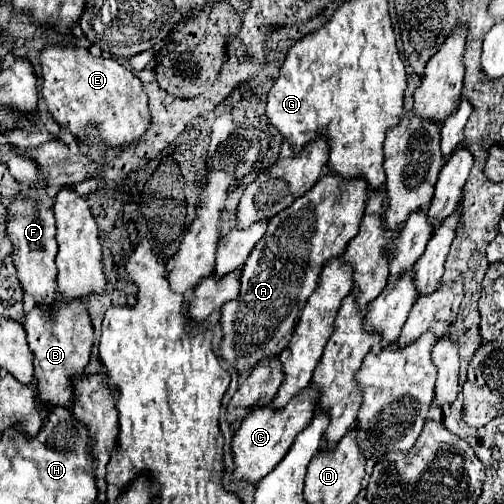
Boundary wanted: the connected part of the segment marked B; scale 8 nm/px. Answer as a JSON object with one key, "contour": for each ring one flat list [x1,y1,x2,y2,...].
{"contour":[[60,297,56,299,58,307,52,313,42,313,34,307,26,315,26,333,28,345,34,353,34,377,36,377,36,399,46,405,46,411,52,413,54,407,72,407,74,399,74,379,84,375,84,369,90,359,94,329,86,311,86,303,74,299,64,303]]}

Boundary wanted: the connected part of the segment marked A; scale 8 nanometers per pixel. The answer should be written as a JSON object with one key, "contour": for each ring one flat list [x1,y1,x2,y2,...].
{"contour":[[328,173,306,195,268,221,266,237,254,245,242,267,238,297,228,301,220,311,224,333,220,357,236,367,242,377,248,377,256,363,276,357,286,347,308,297,320,281,324,265,340,257,348,241,358,233,366,199,366,181,340,181]]}

